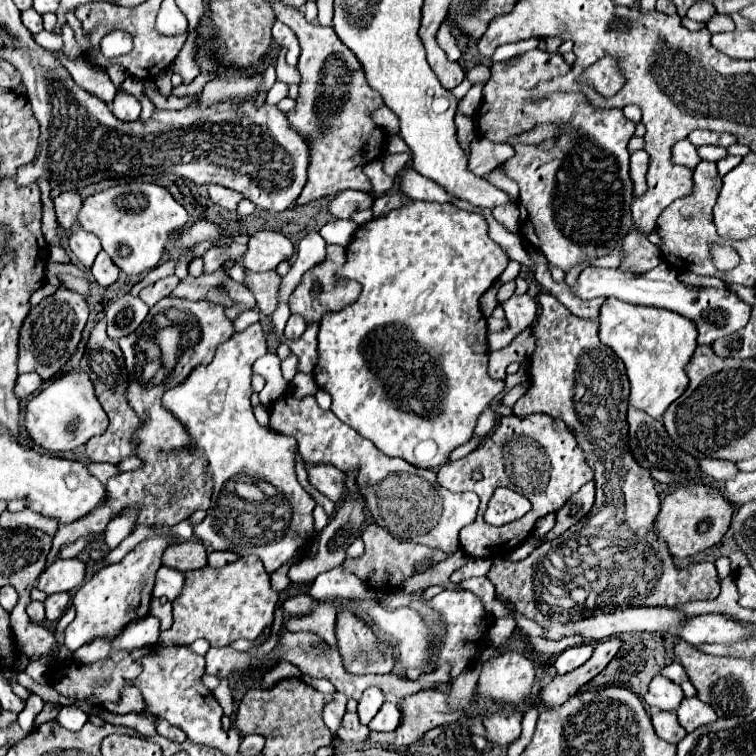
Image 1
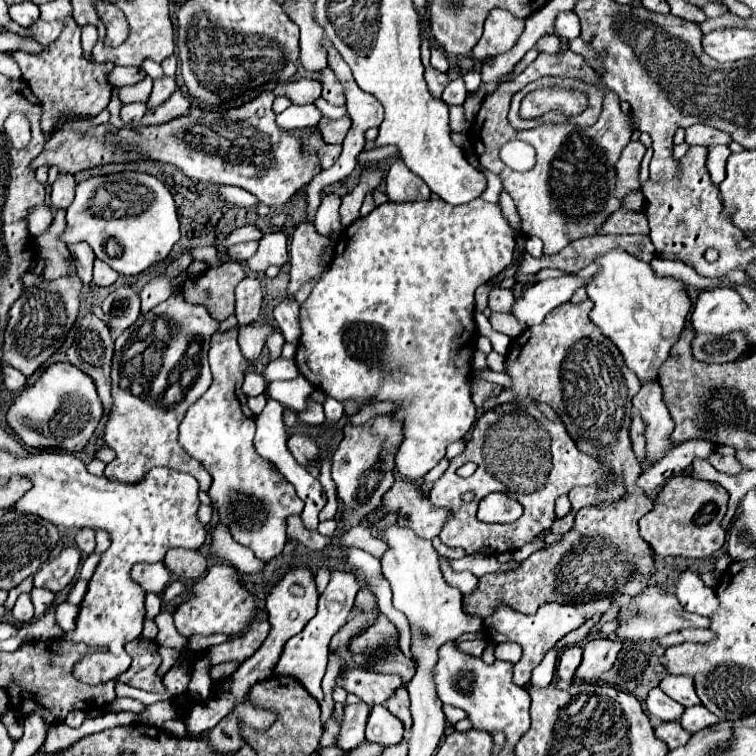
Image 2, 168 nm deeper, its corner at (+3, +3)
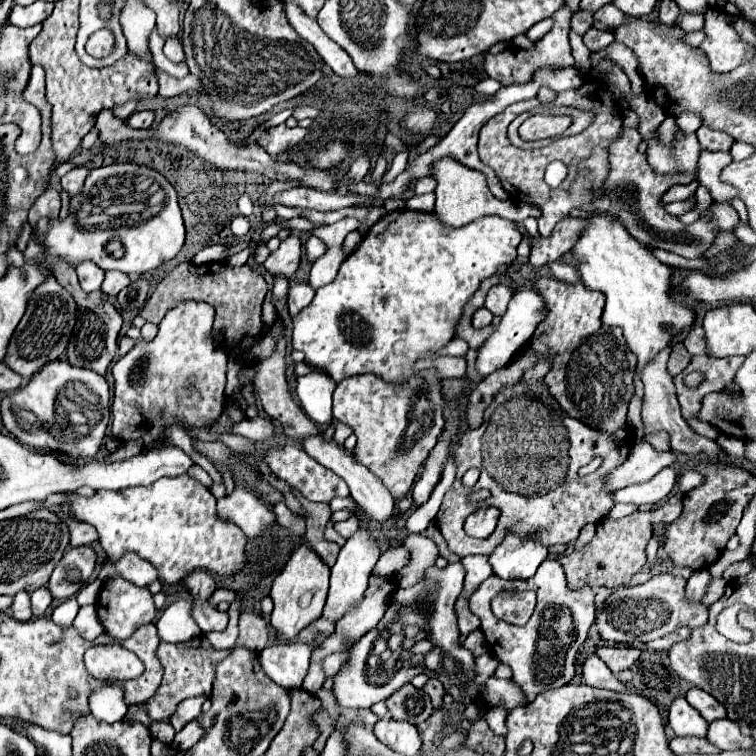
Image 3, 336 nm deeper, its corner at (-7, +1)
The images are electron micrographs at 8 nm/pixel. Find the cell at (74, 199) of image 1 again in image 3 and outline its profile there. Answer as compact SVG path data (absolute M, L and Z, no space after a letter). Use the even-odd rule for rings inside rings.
M76 167L76 169L72 169L70 173L66 173L66 175L62 177L62 189L68 191L70 197L78 195L78 193L82 191L82 185L84 185L86 175L88 175L88 169L86 169L86 167Z

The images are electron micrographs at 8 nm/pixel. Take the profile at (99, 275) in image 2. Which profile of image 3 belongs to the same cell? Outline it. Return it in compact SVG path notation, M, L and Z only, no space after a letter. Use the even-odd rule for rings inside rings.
M106 271L106 279L102 283L102 291L106 295L118 295L126 285L130 283L126 273L118 273L118 271Z

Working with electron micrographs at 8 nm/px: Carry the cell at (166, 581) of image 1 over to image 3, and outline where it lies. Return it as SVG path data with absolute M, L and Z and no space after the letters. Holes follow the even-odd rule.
M126 553L122 559L118 561L108 561L102 571L100 571L100 579L106 581L108 577L112 577L114 573L122 575L124 579L144 587L144 585L150 585L152 581L158 579L158 569L154 565L150 565L148 561L140 559L136 553Z

